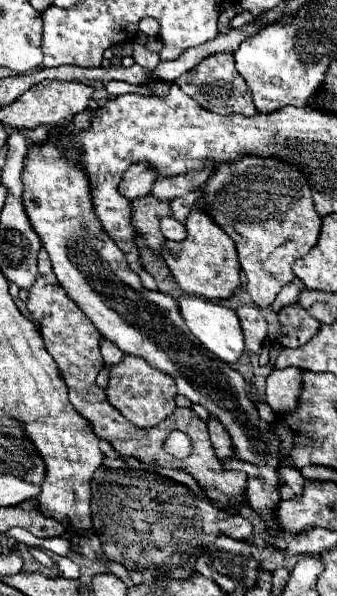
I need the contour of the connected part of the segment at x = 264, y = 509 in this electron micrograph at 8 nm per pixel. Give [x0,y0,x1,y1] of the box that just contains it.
[21,137,281,537]

